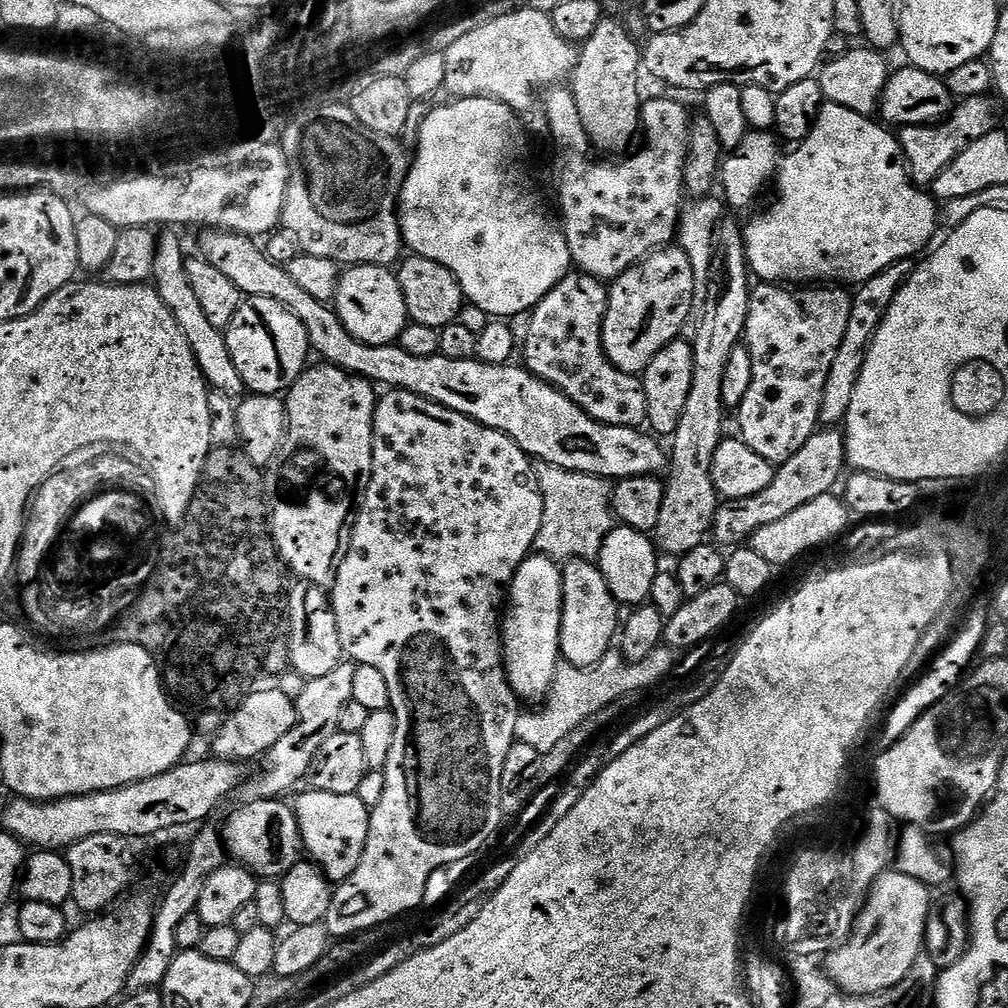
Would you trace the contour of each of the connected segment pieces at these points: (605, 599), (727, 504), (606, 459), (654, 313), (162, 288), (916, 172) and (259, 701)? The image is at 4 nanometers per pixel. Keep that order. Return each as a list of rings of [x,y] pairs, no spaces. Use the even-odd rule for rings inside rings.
[[[569,560],[563,565],[562,598],[560,655],[574,666],[594,666],[617,639],[621,609],[610,594],[610,586],[606,586],[606,578],[591,560]]]
[[[836,426],[821,427],[808,439],[806,446],[802,446],[802,450],[794,454],[794,458],[776,468],[776,477],[772,479],[770,486],[766,486],[766,490],[758,490],[758,494],[750,494],[750,498],[724,500],[717,507],[711,531],[715,543],[720,546],[743,545],[751,541],[754,533],[762,530],[762,526],[770,526],[770,522],[778,522],[778,518],[794,514],[798,506],[806,506],[806,502],[814,502],[814,498],[829,495],[835,489],[832,487],[836,483],[837,487],[845,475],[845,456],[843,431]]]
[[[204,230],[199,234],[199,255],[208,260],[214,270],[226,274],[245,297],[270,298],[290,310],[290,314],[294,314],[308,331],[311,351],[315,355],[317,352],[323,363],[362,376],[373,385],[385,384],[383,387],[388,390],[413,392],[458,414],[466,414],[482,426],[506,434],[529,458],[542,464],[553,464],[562,470],[587,476],[601,476],[609,482],[635,476],[656,476],[665,471],[665,449],[663,452],[647,431],[610,426],[590,418],[582,406],[519,363],[487,364],[477,359],[455,360],[442,355],[414,358],[414,354],[406,354],[399,343],[386,346],[364,344],[342,326],[335,307],[302,290],[285,267],[270,262],[255,239],[217,230]]]
[[[669,246],[667,248],[659,248],[657,252],[651,256],[645,256],[639,264],[635,264],[630,270],[626,270],[611,281],[610,291],[608,293],[608,309],[604,315],[604,352],[608,356],[608,360],[618,370],[623,372],[631,372],[633,374],[643,373],[644,367],[651,362],[654,354],[658,354],[658,350],[662,350],[671,340],[677,339],[680,336],[682,326],[686,322],[686,314],[690,314],[692,303],[694,302],[694,266],[690,266],[690,258],[686,258],[686,254],[678,246]]]
[[[164,230],[159,233],[151,283],[162,298],[162,302],[166,302],[170,314],[174,314],[174,322],[178,322],[186,342],[190,342],[190,350],[194,350],[194,358],[202,370],[204,381],[208,384],[209,389],[233,398],[243,397],[246,389],[238,374],[238,366],[234,366],[228,353],[228,341],[225,333],[221,329],[215,328],[210,322],[210,318],[206,318],[206,314],[202,310],[202,302],[198,302],[198,294],[194,294],[194,286],[190,286],[188,260],[186,255],[184,256],[184,244],[180,241],[179,234],[181,233],[176,230]]]
[[[986,95],[962,100],[953,107],[948,119],[939,124],[921,124],[919,128],[906,126],[899,129],[900,150],[913,184],[931,186],[938,174],[942,174],[942,170],[946,170],[946,166],[950,166],[950,162],[954,162],[954,158],[958,158],[962,150],[966,150],[966,146],[971,146],[973,142],[978,142],[978,138],[986,138],[986,134],[997,131],[997,101],[992,99],[991,95]]]
[[[280,688],[253,690],[227,717],[228,721],[216,732],[212,740],[211,755],[217,760],[245,762],[255,756],[263,757],[296,724],[296,701]],[[261,691],[261,692],[260,692]],[[232,716],[232,717],[231,717]]]

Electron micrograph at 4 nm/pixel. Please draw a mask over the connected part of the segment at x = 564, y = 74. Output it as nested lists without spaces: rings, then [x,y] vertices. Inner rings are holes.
[[[523,6],[514,13],[506,14],[505,17],[497,18],[494,22],[463,35],[454,46],[444,48],[443,54],[446,58],[444,88],[452,91],[453,97],[485,96],[510,106],[517,114],[525,114],[536,104],[536,88],[548,90],[571,77],[576,69],[578,48],[571,40],[557,34],[549,13]]]

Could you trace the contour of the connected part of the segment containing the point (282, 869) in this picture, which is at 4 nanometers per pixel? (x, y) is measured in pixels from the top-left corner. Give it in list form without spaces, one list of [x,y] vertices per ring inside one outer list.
[[[283,799],[274,800],[249,800],[241,803],[241,808],[236,809],[228,816],[228,825],[222,828],[222,844],[227,855],[233,861],[239,862],[252,871],[252,875],[260,880],[279,881],[288,873],[295,864],[301,863],[302,845],[300,843],[300,827],[296,821],[296,813],[291,803],[283,804]]]

